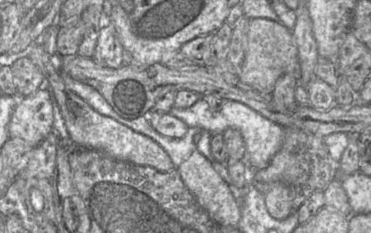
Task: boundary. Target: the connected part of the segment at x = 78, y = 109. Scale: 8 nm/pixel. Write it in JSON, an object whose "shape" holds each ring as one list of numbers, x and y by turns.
{"shape":[[36,42,27,49,30,49,29,58,39,68,55,94,70,139,76,146,101,151,118,161,150,166,160,172,169,172,176,168,167,152,153,139,99,114,84,99,71,91,62,78,57,60,47,53,42,44]]}

